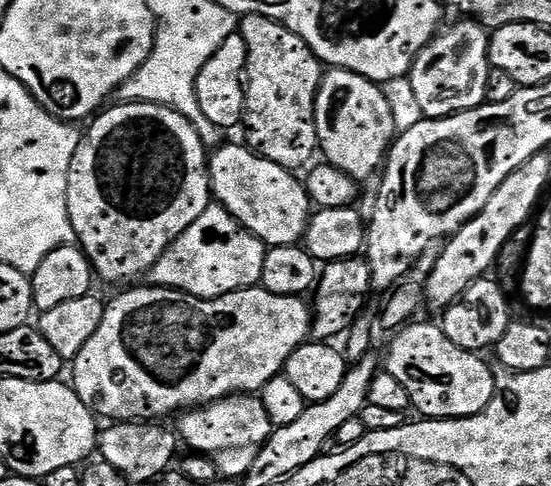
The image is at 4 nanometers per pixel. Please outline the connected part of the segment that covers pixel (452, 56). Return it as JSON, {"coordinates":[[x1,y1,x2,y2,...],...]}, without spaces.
{"coordinates":[[467,21,471,23,459,23,452,31,444,30,442,34,433,40,425,49,421,49,421,53,415,58,415,64,411,67,411,74,409,76,411,84,413,85,413,94,417,97,417,101,421,104,421,113,424,117,429,119,444,119,450,115,456,115,462,111,471,111,474,107,481,107,485,102,485,81,489,77,492,65,487,54,489,53,489,31,482,23,478,21]]}

